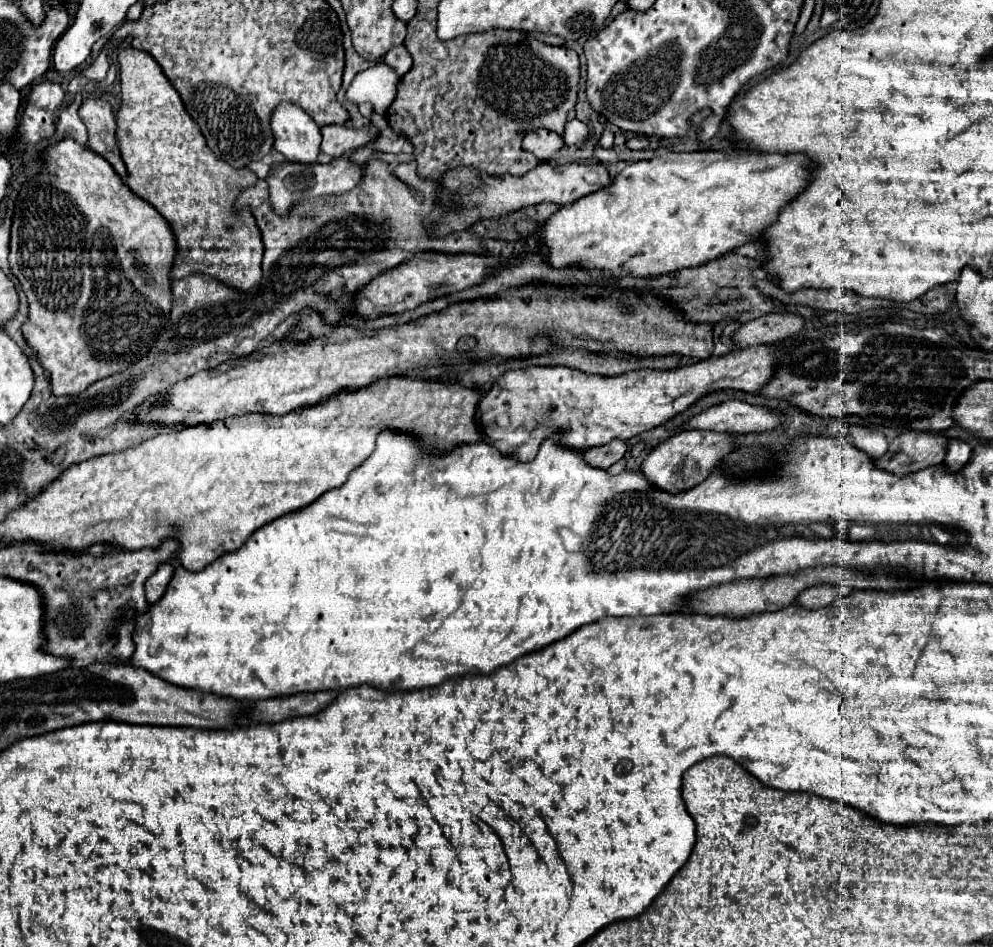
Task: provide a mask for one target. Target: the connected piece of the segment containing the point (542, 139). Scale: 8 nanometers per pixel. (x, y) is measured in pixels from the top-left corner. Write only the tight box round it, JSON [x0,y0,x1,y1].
[522,129,564,159]

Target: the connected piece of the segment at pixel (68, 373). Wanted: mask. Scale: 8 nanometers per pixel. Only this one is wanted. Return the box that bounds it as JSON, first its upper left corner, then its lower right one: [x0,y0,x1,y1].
[10,139,174,395]

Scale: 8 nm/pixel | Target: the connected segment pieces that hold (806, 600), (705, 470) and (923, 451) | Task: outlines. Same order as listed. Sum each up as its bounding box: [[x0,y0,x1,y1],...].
[[798,585,836,609],[642,431,732,493],[874,431,946,475]]

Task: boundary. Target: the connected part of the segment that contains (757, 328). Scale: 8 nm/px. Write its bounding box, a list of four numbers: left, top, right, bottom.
[732,315,804,349]

